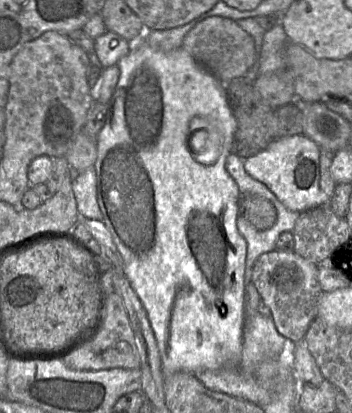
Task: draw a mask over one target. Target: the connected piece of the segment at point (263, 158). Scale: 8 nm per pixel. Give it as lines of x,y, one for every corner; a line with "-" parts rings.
301,134
278,138
264,149
244,159
246,172
262,182
289,210
305,212
329,206
328,196
320,188
321,149
312,139

